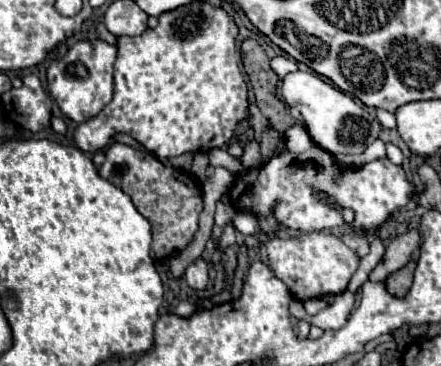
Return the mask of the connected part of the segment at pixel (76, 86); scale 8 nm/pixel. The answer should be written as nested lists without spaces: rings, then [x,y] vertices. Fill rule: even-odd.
[[[101,39],[75,41],[61,59],[47,67],[47,89],[65,117],[83,123],[95,117],[113,97],[113,63],[117,59],[117,45]]]

